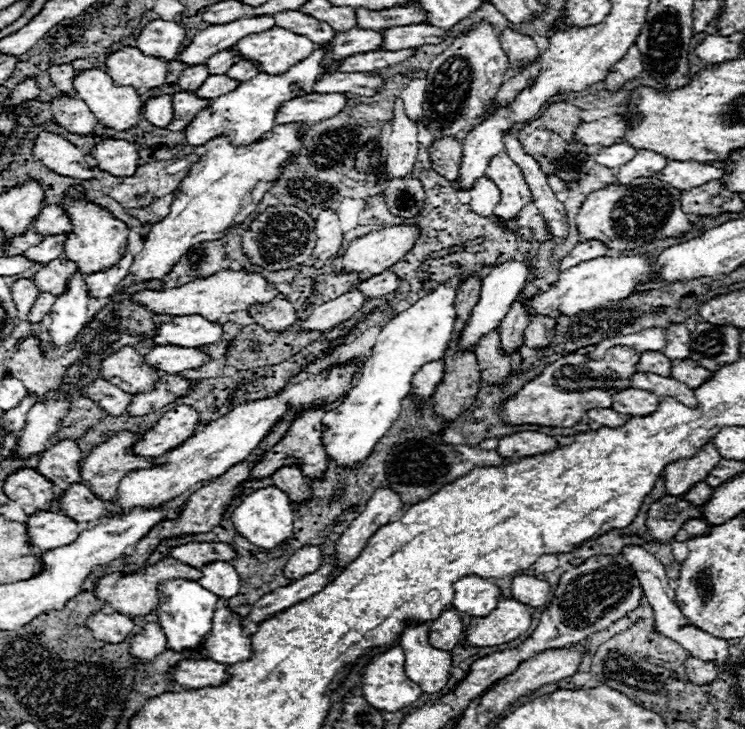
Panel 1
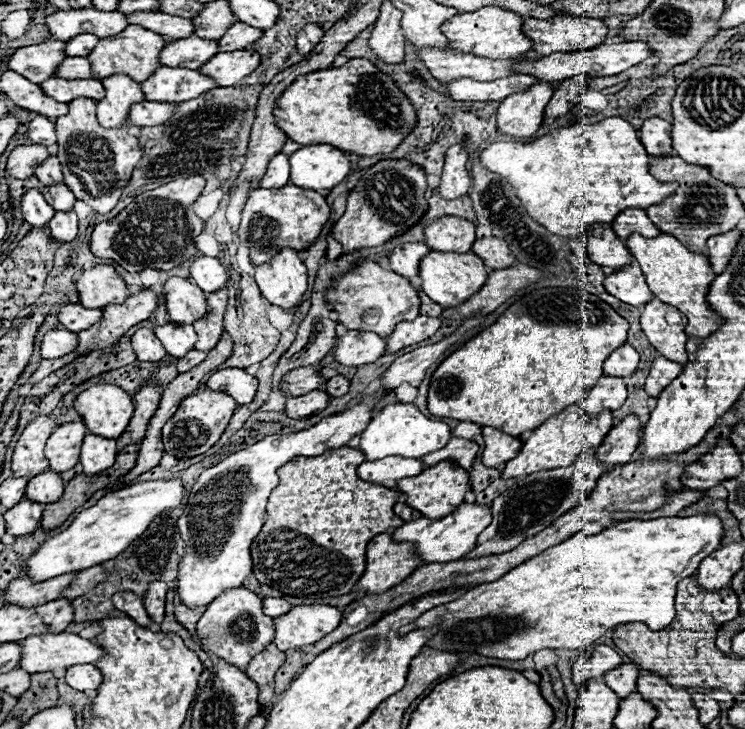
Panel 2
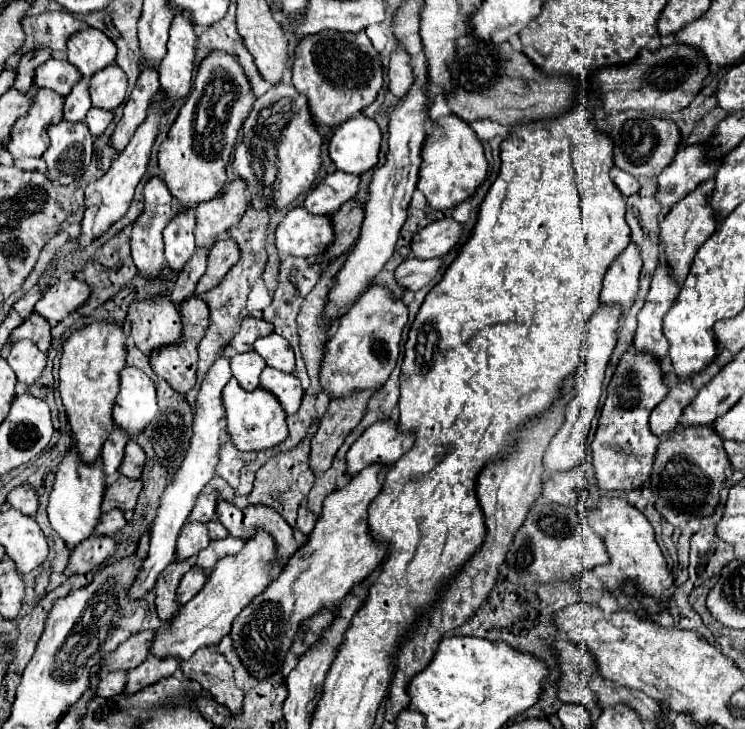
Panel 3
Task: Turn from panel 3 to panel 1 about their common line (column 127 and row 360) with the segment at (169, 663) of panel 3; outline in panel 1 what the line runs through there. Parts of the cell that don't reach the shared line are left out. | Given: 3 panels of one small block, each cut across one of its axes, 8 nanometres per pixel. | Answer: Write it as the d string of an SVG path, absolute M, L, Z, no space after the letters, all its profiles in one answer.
M676 360L672 362L670 376L676 376L676 380L684 380L684 384L688 384L694 390L696 386L712 378L712 372L700 368L694 360Z

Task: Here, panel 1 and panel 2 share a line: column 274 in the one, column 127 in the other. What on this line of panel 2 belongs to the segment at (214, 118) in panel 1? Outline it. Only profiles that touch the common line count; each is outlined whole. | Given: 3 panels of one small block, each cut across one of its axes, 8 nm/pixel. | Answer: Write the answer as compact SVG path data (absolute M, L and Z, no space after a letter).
M112 74L112 76L104 78L102 84L104 84L104 98L96 102L98 122L104 128L122 128L122 126L126 126L130 106L134 102L144 100L140 84L134 82L126 74Z

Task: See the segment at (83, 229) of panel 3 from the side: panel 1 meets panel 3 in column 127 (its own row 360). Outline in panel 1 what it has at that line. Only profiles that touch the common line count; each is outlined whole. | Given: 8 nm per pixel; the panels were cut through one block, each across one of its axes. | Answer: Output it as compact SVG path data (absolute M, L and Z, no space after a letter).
M156 346L148 354L144 354L144 358L152 368L162 370L166 374L178 374L182 370L200 368L212 360L210 354L202 352L200 348L182 346Z

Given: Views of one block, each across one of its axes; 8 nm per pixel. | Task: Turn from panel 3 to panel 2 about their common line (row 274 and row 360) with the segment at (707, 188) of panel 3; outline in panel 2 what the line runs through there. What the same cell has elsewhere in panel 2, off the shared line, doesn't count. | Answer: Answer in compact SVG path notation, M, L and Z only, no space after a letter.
M652 298L650 304L642 308L642 318L640 326L642 332L648 336L650 344L668 360L686 364L686 340L688 336L684 334L684 324L674 324L670 326L664 316L670 310L670 306L662 304L658 298Z

